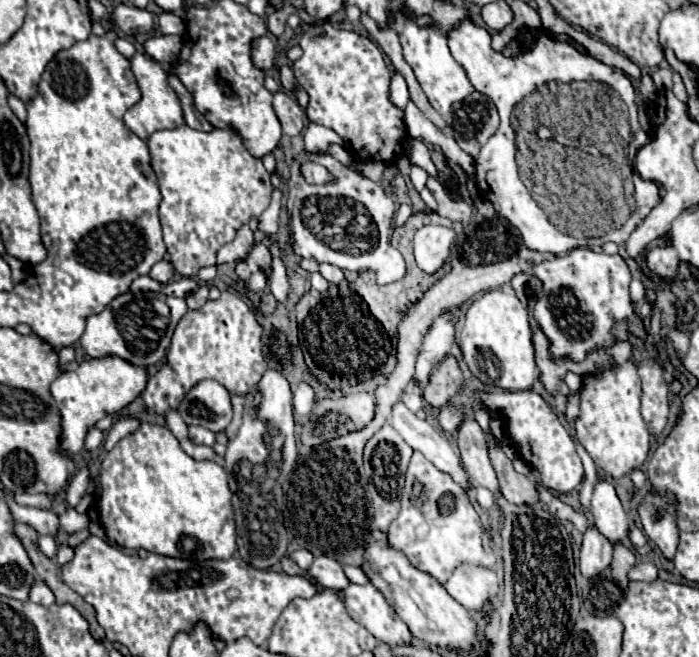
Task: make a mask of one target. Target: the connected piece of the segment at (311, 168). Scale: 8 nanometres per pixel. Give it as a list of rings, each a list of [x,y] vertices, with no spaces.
[[[302,165],[302,173],[306,181],[314,181],[314,183],[330,181],[330,173],[326,173],[326,169],[322,169],[320,165]]]

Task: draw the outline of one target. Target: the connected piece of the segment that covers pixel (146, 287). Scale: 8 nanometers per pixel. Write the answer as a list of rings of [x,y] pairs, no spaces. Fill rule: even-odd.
[[[142,275],[142,277],[134,279],[132,287],[130,287],[132,293],[138,293],[138,291],[160,291],[160,289],[162,289],[162,285],[158,281],[154,281],[152,277],[148,277],[148,275]]]

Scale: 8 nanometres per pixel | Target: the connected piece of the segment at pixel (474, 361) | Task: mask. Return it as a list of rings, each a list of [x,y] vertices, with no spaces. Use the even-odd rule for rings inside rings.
[[[510,284],[501,289],[486,291],[472,301],[464,315],[460,349],[470,373],[486,387],[500,387],[504,391],[522,391],[538,379],[534,365],[534,345],[530,341],[528,313],[518,301]]]

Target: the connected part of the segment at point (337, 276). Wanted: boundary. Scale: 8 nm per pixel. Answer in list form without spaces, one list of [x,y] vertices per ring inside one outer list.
[[[320,265],[320,275],[330,281],[330,283],[340,283],[344,279],[344,273],[342,269],[338,267],[332,267],[332,265]]]

